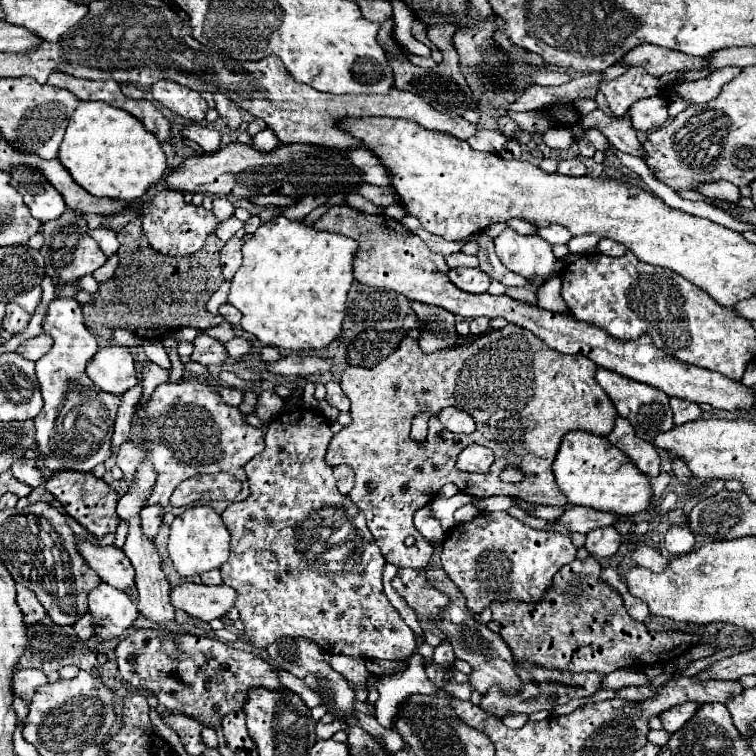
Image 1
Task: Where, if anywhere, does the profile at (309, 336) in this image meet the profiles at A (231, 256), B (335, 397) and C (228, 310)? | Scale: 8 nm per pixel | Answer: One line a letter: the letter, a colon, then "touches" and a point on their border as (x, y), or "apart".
A: touches (241, 262)
B: apart
C: touches (238, 309)

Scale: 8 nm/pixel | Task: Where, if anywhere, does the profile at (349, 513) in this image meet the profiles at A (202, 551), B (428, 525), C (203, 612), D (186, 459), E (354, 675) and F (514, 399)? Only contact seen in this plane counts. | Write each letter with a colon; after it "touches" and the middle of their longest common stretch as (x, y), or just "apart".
A: touches (229, 541)
B: apart
C: touches (234, 589)
D: touches (245, 471)
E: touches (345, 655)
F: touches (367, 526)

